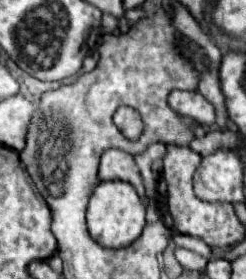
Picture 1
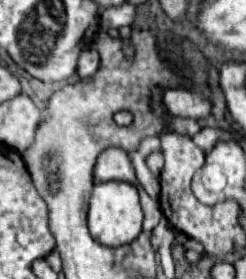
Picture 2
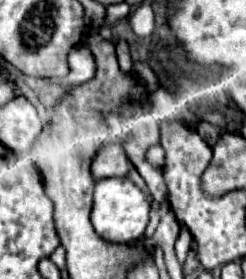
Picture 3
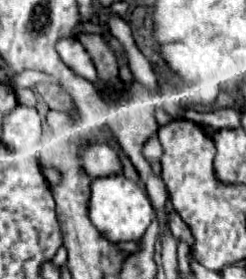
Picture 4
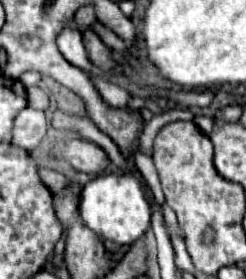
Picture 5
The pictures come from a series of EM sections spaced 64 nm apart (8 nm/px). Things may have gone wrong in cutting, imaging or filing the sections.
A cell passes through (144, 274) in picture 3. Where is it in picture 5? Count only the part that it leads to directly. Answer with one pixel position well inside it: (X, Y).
(134, 263)

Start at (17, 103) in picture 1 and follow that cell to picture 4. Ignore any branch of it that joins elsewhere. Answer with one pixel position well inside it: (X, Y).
(21, 129)

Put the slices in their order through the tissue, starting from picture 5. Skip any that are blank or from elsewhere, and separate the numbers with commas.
5, 4, 3, 2, 1

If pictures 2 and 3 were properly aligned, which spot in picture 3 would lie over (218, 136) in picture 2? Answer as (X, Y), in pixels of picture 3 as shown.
(222, 135)

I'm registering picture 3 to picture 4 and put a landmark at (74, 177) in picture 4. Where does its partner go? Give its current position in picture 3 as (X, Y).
(73, 176)

